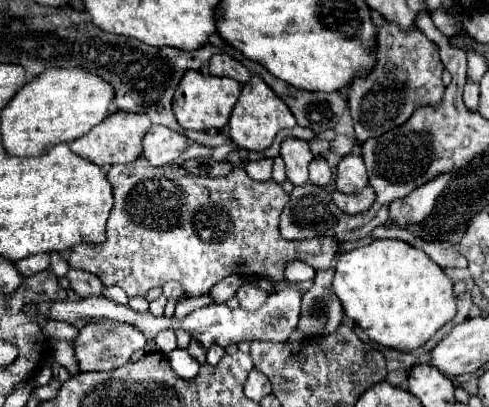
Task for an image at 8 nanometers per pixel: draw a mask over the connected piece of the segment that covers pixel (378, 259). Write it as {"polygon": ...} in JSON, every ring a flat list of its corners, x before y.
{"polygon":[[374,240,368,246,342,252,336,258,332,288,348,318,380,346,414,350,430,340,456,314,452,280,420,248,404,240]]}

